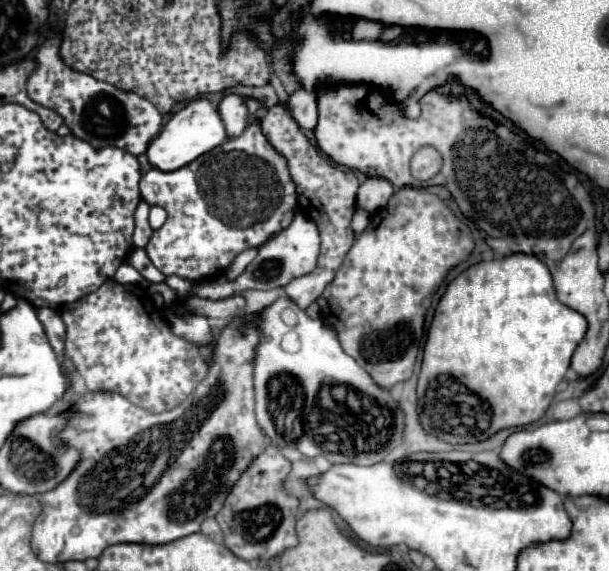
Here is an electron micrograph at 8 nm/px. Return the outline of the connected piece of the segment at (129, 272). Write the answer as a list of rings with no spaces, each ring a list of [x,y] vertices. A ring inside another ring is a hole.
[[[122,263],[122,265],[116,269],[114,279],[116,279],[118,283],[122,283],[122,285],[128,285],[128,283],[134,285],[134,283],[140,283],[140,281],[142,281],[142,275],[140,275],[132,265]]]

